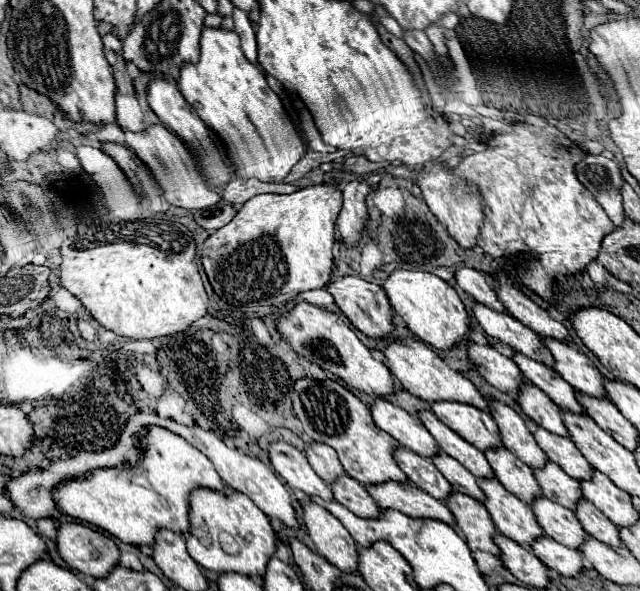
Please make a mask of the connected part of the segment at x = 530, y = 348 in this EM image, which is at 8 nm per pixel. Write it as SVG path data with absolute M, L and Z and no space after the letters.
M474 303L472 313L476 317L476 321L480 323L480 327L494 339L500 339L502 343L510 345L514 351L520 351L522 355L544 363L548 367L552 367L554 359L552 355L544 349L540 337L528 329L526 325L522 325L518 319L514 319L508 313L502 311L494 311L482 303Z

